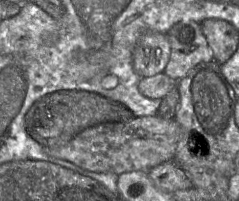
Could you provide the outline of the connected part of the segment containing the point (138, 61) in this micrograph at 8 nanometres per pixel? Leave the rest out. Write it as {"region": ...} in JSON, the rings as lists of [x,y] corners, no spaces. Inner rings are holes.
{"region":[[[147,32],[138,41],[133,52],[133,68],[141,77],[151,77],[164,71],[171,54],[165,33]]]}

